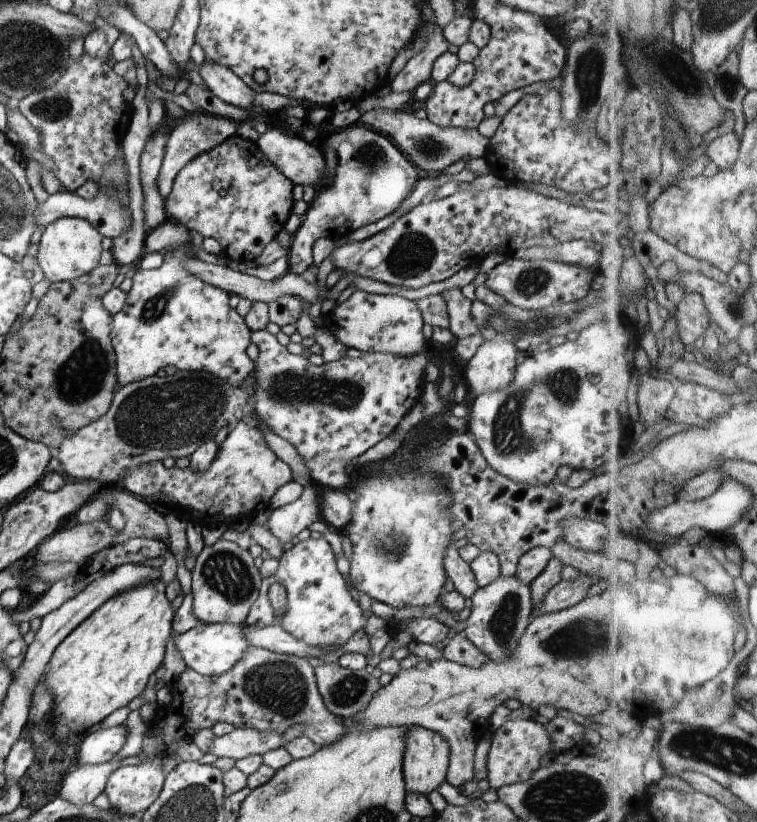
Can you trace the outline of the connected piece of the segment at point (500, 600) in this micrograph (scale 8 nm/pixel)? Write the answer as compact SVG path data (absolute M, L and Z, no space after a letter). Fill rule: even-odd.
M500 576L493 583L478 587L476 592L471 596L473 605L470 609L470 614L468 614L468 618L466 618L468 626L466 626L463 633L464 636L466 636L478 650L486 654L493 663L504 663L515 653L518 643L525 633L525 628L532 618L533 602L531 601L530 589L529 585L520 582L515 576Z

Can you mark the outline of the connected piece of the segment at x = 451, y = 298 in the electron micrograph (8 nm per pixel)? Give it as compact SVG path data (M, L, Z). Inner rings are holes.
M458 287L440 293L447 304L449 312L449 330L458 339L475 335L479 332L478 325L471 315L472 301L462 294Z

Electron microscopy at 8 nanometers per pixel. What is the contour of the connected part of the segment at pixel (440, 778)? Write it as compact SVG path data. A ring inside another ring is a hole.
M410 725L405 732L405 753L403 754L403 777L405 789L411 793L428 796L446 781L449 767L450 745L448 741L433 730L420 725Z

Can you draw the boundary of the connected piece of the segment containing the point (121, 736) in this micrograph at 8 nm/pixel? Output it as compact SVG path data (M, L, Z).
M126 724L117 725L115 727L100 729L96 732L86 733L82 746L79 746L78 762L76 767L82 765L101 765L107 763L114 758L114 754L118 754L122 746L126 742L128 736L128 728Z

